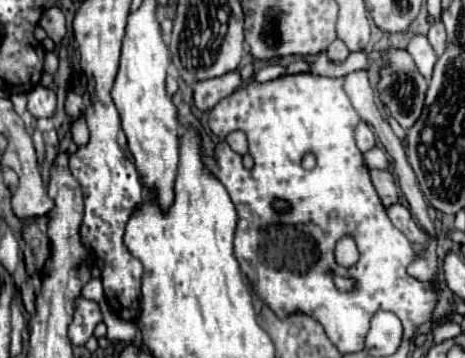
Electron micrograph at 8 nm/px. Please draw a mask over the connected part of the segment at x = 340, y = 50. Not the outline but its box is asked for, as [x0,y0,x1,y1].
[327,39,349,63]

